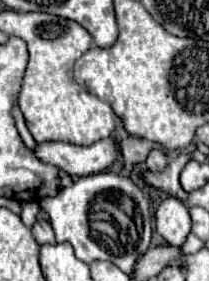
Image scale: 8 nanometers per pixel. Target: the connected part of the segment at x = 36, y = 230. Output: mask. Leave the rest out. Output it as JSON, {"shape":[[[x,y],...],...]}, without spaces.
{"shape":[[[40,219],[36,221],[36,225],[32,227],[32,233],[34,233],[34,239],[40,243],[40,245],[46,245],[46,243],[56,243],[54,239],[54,231],[50,227],[50,223],[46,219]]]}

